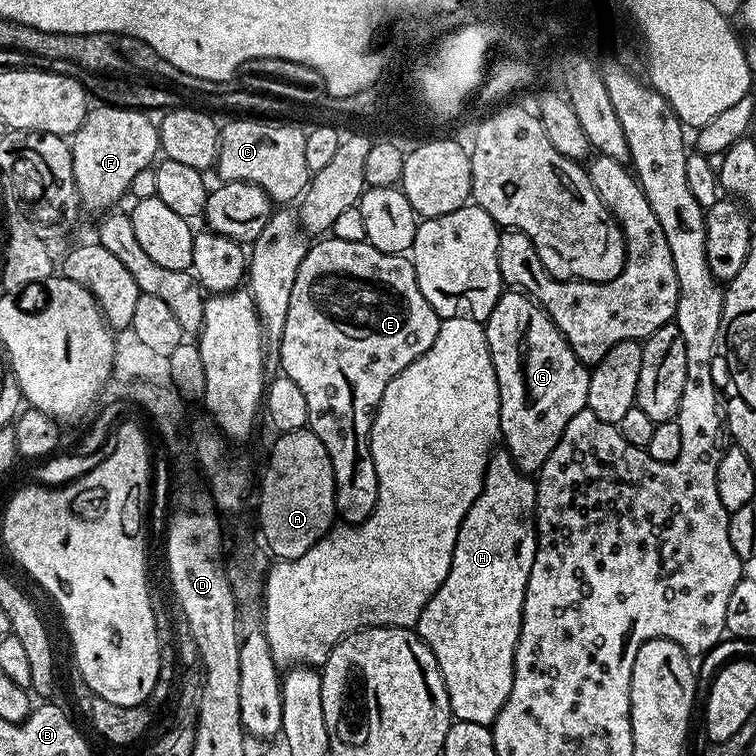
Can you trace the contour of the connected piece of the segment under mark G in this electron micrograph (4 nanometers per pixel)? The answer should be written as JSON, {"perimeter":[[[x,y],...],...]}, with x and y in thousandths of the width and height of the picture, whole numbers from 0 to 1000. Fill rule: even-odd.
{"perimeter":[[[687,384],[663,385],[648,421],[639,425],[648,474],[653,479],[653,495],[661,517],[661,574],[665,591],[685,618],[696,626],[713,626],[714,618],[728,606],[733,590],[749,569],[749,558],[759,548],[774,544],[780,516],[780,487],[759,468],[754,452],[733,431],[730,422],[709,398]]]}

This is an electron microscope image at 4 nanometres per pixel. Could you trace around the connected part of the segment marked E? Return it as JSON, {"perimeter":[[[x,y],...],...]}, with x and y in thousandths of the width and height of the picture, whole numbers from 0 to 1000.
{"perimeter":[[[423,315],[409,327],[394,368],[389,368],[389,385],[384,389],[384,410],[378,410],[369,460],[369,488],[389,501],[405,524],[407,562],[426,579],[426,590],[437,601],[437,616],[444,639],[444,683],[458,693],[476,693],[497,672],[500,632],[487,589],[492,552],[503,536],[511,511],[542,479],[548,479],[579,447],[583,421],[558,394],[553,368],[538,337],[507,333],[479,316],[458,320],[443,315]]]}

